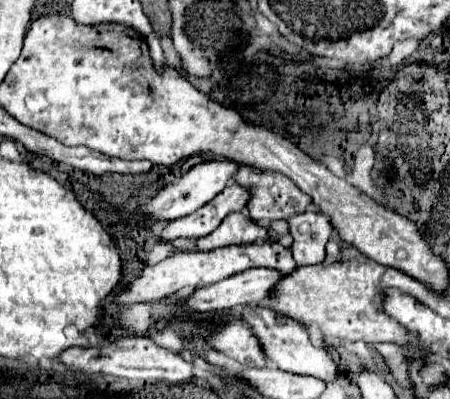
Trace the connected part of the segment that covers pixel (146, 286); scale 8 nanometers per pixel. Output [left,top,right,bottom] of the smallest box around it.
[119,241,297,303]

